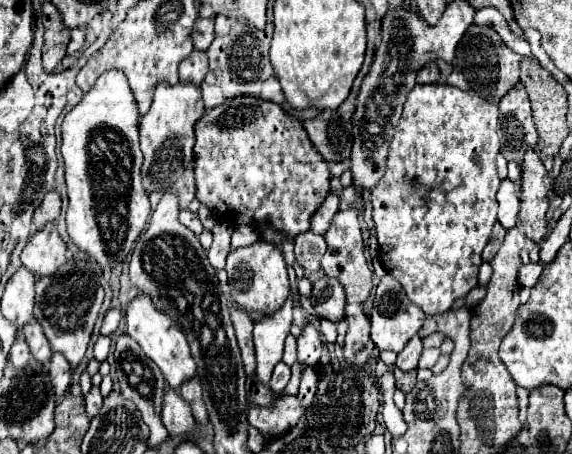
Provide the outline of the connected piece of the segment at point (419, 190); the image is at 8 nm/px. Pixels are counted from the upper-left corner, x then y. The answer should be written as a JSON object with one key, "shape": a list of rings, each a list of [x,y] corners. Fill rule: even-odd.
{"shape":[[[448,83],[420,85],[410,91],[394,139],[390,143],[386,171],[378,187],[372,191],[372,221],[380,245],[380,261],[384,269],[396,277],[408,299],[418,305],[424,315],[444,313],[460,297],[476,287],[482,249],[490,241],[496,223],[496,191],[500,177],[496,171],[498,143],[498,107],[480,99],[474,91],[460,91]]]}

